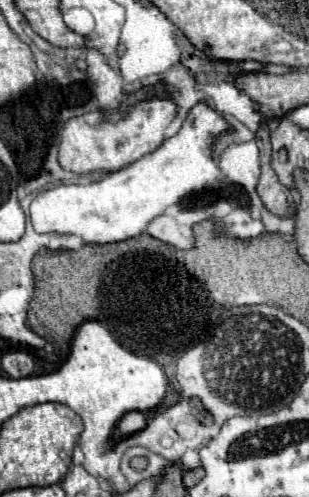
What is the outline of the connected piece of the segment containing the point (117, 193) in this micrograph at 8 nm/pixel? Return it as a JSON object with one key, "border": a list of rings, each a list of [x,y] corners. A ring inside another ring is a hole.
{"border":[[[198,102],[186,114],[182,128],[142,160],[108,174],[100,182],[86,186],[56,186],[38,194],[30,204],[30,222],[36,232],[76,234],[86,244],[108,244],[140,236],[168,206],[218,182],[220,168],[212,158],[212,144],[228,130],[230,124],[218,112],[206,102]]]}

